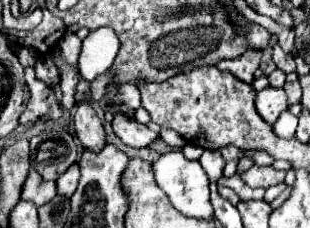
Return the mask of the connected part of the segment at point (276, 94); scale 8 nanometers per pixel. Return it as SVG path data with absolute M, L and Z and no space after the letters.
M268 86L256 96L256 110L268 124L274 124L278 114L282 114L282 110L286 108L288 108L288 102L286 102L286 92L282 88Z

